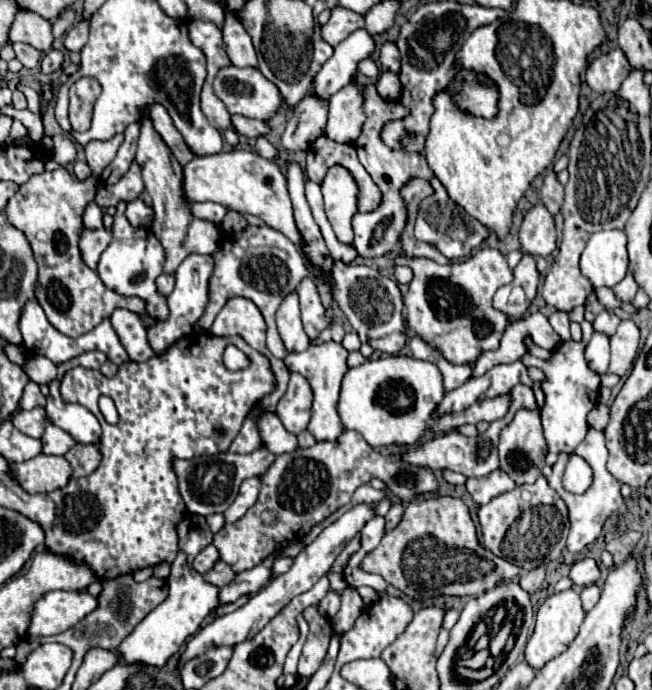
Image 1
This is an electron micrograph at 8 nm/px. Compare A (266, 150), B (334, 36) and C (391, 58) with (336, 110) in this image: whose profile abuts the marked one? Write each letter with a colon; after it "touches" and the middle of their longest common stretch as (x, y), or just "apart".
A: apart
B: apart
C: apart

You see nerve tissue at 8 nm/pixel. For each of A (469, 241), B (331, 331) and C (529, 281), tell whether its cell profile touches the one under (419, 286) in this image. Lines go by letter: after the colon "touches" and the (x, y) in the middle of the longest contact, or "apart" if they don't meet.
A: touches (468, 256)
B: apart
C: touches (495, 293)

